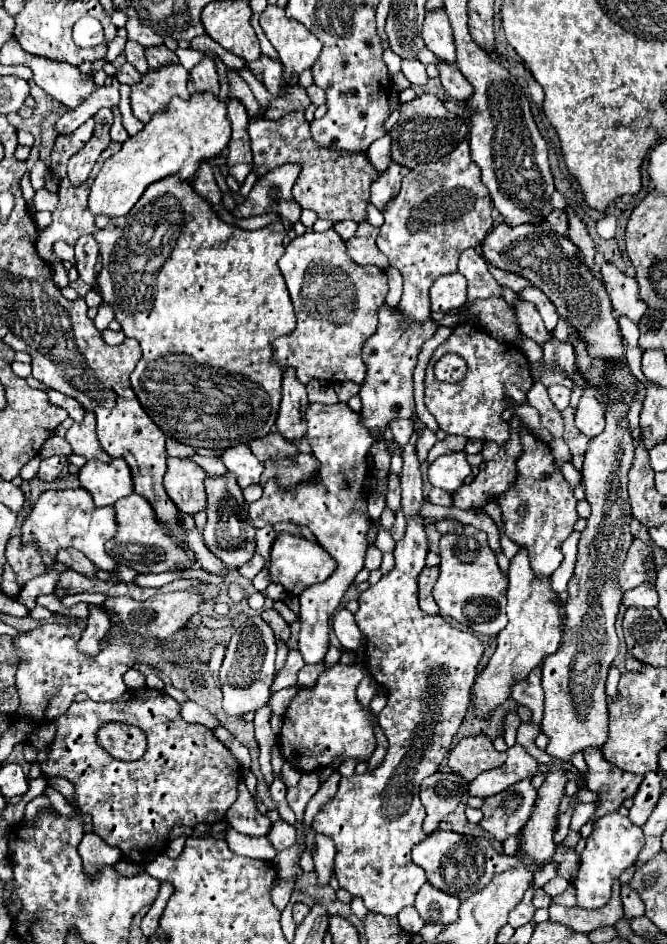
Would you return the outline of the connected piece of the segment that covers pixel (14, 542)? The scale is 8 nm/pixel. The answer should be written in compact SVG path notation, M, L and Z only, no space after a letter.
M13 536L7 542L7 562L11 564L11 568L17 574L17 584L23 586L27 580L45 574L51 566L45 566L35 542L23 544L21 536Z

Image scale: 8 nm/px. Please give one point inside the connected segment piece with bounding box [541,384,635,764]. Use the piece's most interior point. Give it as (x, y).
(575, 718)

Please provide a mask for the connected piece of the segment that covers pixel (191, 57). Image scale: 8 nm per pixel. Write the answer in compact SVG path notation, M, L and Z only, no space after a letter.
M179 48L175 54L177 54L177 58L185 70L191 70L191 66L195 66L203 58L203 52L197 52L191 48Z

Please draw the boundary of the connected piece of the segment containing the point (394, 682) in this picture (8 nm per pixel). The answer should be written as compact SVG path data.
M413 430L411 440L401 446L401 506L407 516L407 532L405 538L395 546L395 568L359 596L359 610L355 614L355 622L365 636L365 666L371 670L373 680L379 684L379 688L387 688L387 706L377 718L389 740L389 748L383 762L373 772L353 774L349 778L343 776L337 794L319 808L311 822L313 830L331 836L337 846L335 874L339 886L351 896L359 896L369 912L377 912L383 916L397 916L401 908L413 906L415 894L425 884L423 868L419 868L411 860L411 848L425 838L425 832L421 828L425 814L419 802L419 786L423 778L437 772L441 760L449 754L451 740L457 734L471 704L469 688L477 676L477 666L485 650L483 642L473 632L453 628L445 618L429 616L417 604L417 578L425 568L425 556L429 552L425 528L419 518L419 506L423 502L423 482L419 460L415 454L417 438L419 432Z

